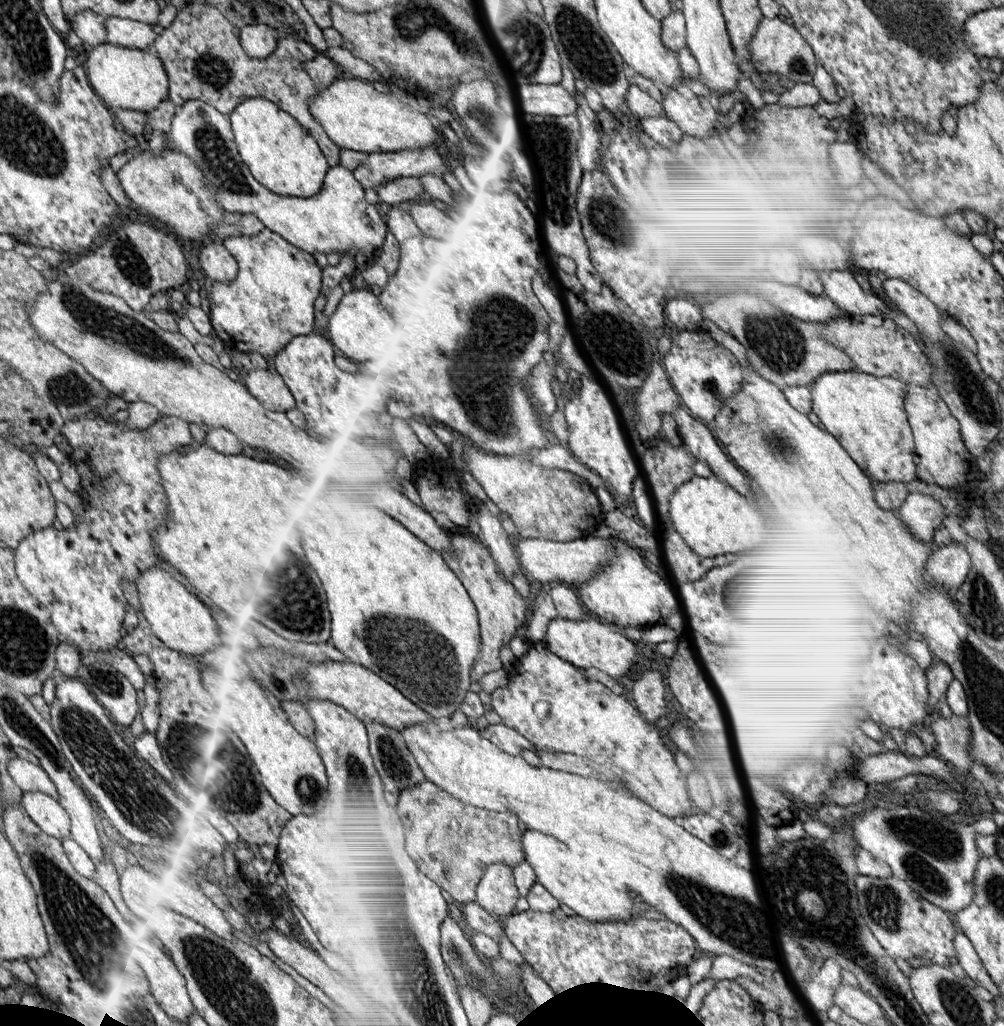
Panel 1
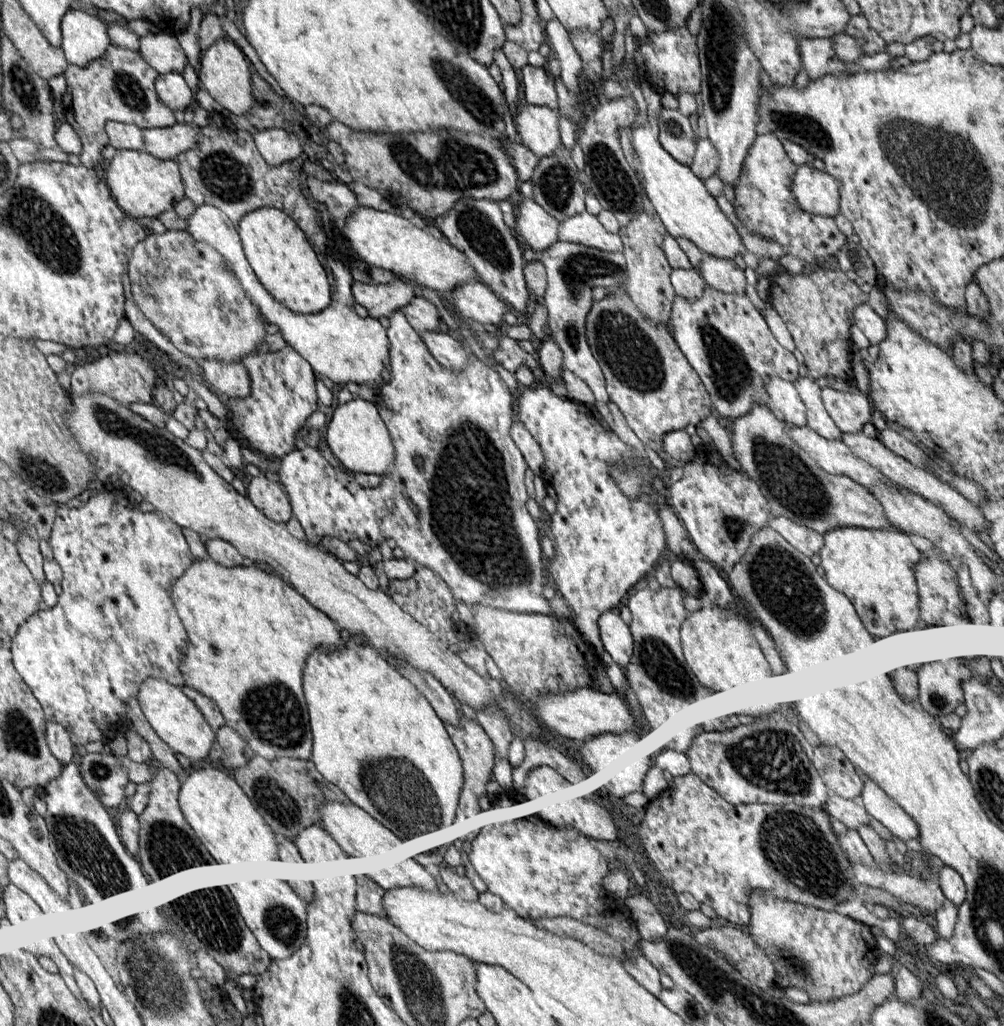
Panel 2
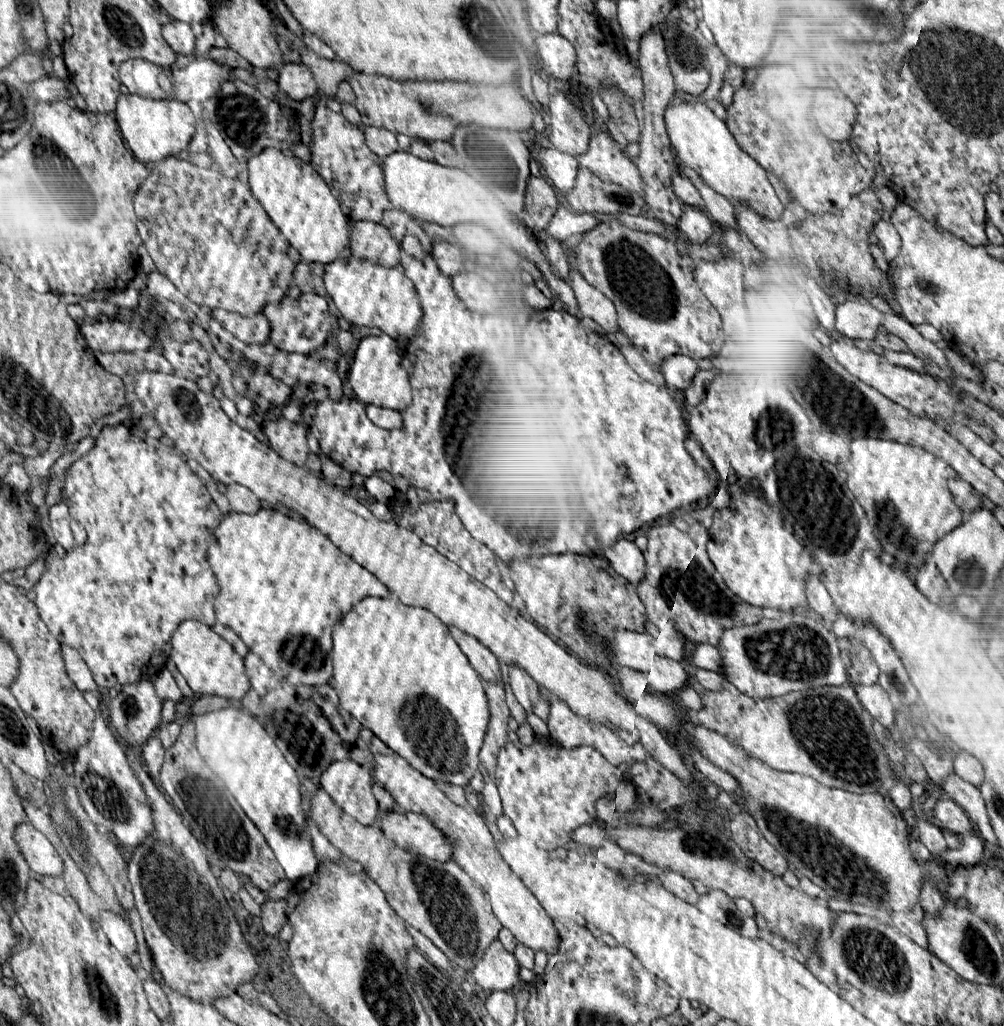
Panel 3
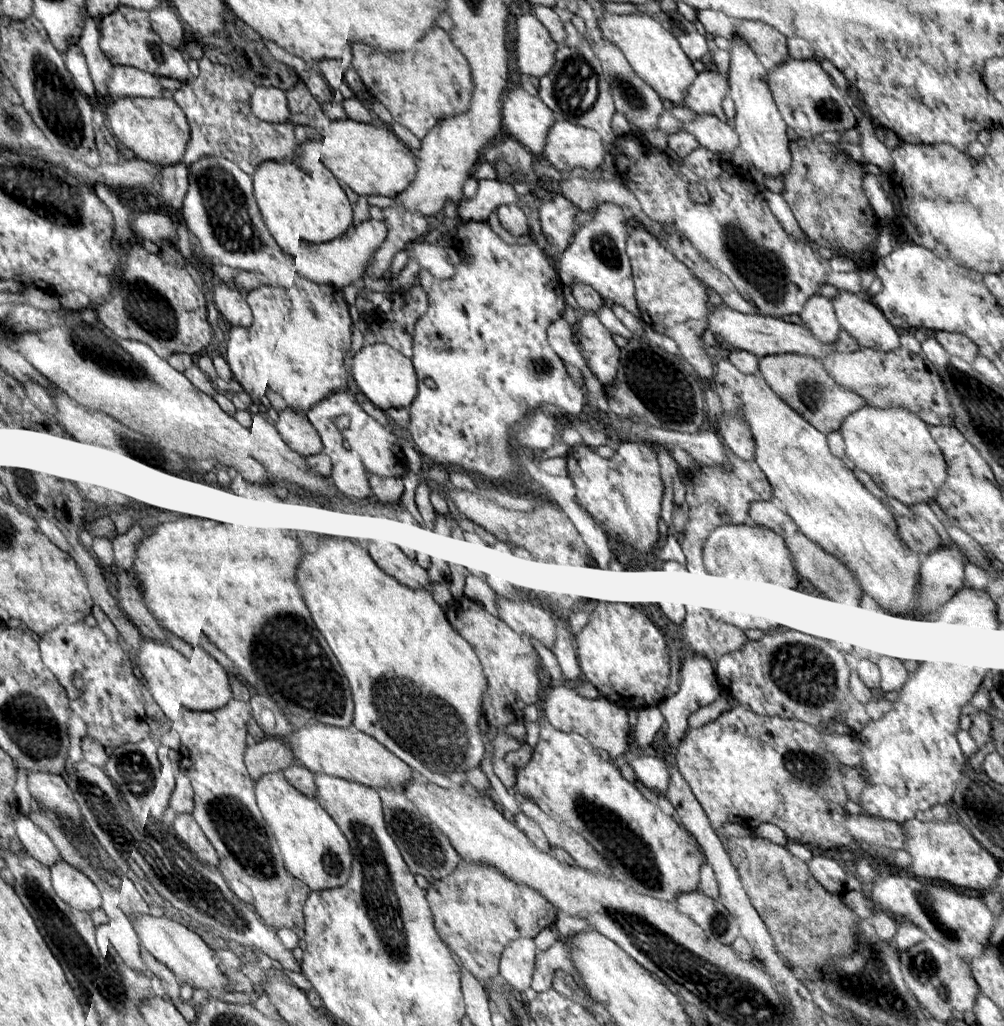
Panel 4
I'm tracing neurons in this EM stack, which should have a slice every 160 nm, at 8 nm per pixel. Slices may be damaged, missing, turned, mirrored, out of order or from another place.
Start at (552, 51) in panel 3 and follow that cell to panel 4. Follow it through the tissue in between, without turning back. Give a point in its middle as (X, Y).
(537, 50)

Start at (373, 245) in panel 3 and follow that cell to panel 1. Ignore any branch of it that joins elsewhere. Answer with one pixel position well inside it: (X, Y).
(380, 168)

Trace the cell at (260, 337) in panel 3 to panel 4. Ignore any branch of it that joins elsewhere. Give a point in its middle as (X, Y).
(232, 302)

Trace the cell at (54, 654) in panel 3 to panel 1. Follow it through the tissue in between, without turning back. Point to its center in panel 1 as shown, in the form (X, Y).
(13, 633)

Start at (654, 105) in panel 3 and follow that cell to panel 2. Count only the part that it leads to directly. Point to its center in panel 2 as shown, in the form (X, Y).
(649, 287)

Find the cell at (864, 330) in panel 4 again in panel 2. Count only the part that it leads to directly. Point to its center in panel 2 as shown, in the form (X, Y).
(903, 473)

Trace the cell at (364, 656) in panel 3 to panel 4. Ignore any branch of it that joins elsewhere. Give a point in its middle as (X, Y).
(419, 688)

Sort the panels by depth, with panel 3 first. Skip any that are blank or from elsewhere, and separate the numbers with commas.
3, 2, 1, 4

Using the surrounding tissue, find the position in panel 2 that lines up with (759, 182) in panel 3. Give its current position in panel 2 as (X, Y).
(755, 261)

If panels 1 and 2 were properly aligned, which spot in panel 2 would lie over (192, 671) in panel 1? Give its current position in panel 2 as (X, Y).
(173, 767)

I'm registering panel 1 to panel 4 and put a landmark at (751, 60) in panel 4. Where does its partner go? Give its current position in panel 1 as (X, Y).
(707, 11)

